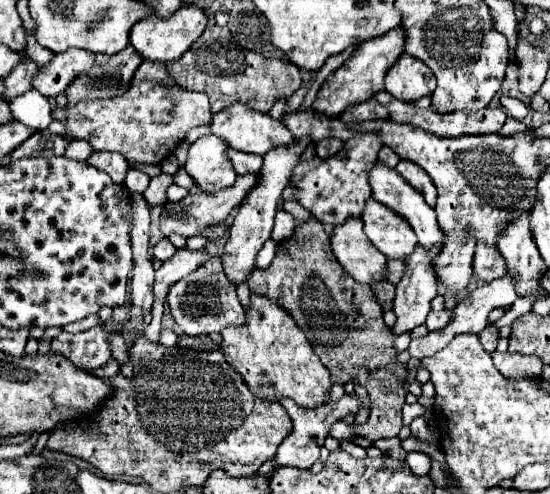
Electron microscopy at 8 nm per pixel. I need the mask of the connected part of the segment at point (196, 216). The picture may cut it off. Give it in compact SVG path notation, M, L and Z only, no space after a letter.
M258 172L250 174L250 176L238 176L236 178L236 184L230 186L230 188L224 188L216 194L204 194L204 192L198 192L198 194L188 194L186 198L182 198L180 202L172 202L172 214L162 214L162 222L160 222L160 228L166 230L164 234L172 234L172 232L178 232L182 234L184 238L190 238L190 236L196 236L196 234L202 234L208 226L212 224L218 224L222 220L228 218L228 214L232 212L232 208L236 208L246 192L250 188L254 188L254 180L258 180Z

